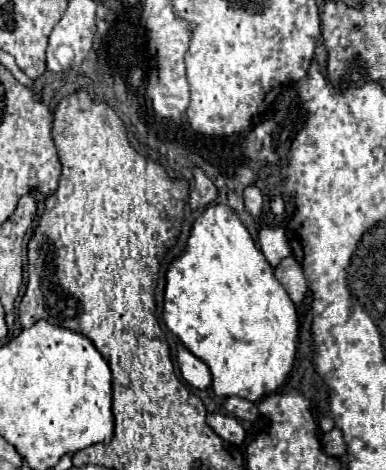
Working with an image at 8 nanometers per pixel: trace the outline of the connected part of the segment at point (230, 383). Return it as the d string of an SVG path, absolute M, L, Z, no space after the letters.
M212 204L202 212L190 230L188 250L170 264L162 318L182 344L210 368L216 396L238 396L260 402L264 396L278 392L292 370L298 338L296 306L274 278L272 266L260 248L256 248L238 214L226 204Z

